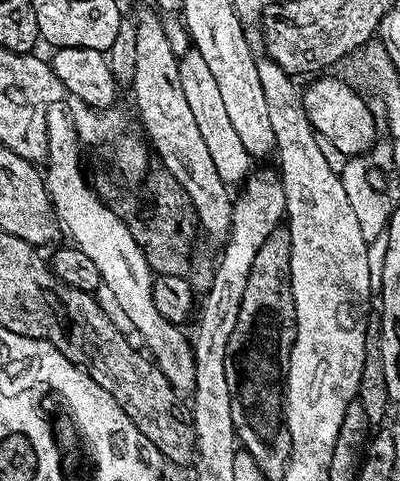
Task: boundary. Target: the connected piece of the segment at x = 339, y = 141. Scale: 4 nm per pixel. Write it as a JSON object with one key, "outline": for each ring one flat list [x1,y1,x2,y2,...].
{"outline":[[316,76,307,87,303,87,304,107,306,116,317,135,324,142,334,144,336,154,342,156,364,156,369,153,378,139,376,133,376,118,368,107,368,102,355,90,357,87,351,81,343,82,332,76]]}

